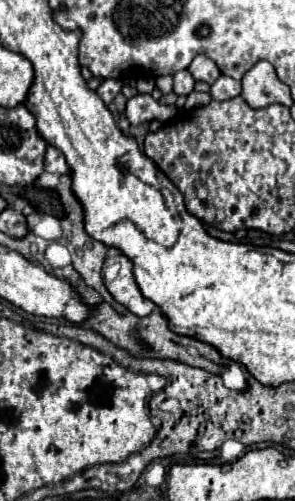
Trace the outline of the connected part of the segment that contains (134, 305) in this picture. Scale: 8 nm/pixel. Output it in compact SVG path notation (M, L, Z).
M118 254L116 258L112 258L108 262L120 262L120 272L118 272L116 280L106 282L108 292L114 296L114 300L124 304L136 316L148 316L154 310L154 304L150 300L146 300L142 296L142 292L138 290L134 278L132 278L132 262L128 262L128 258L124 258L122 254Z

